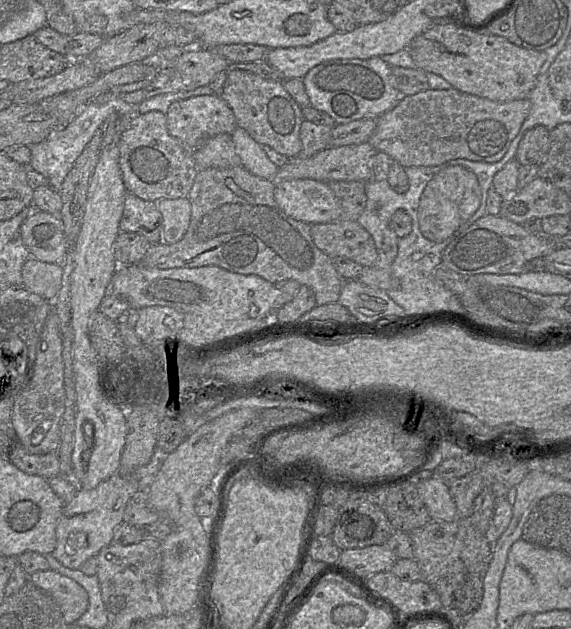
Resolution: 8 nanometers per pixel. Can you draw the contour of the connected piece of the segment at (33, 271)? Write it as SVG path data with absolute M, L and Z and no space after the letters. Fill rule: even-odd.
M30 257L22 268L22 286L51 302L61 288L62 273L61 265L42 262Z

